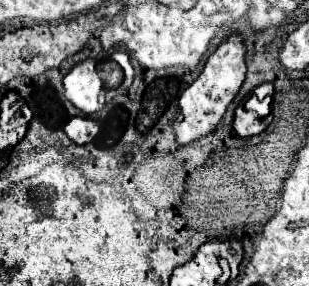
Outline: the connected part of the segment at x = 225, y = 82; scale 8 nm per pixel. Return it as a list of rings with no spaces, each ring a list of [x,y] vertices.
[[[239,36],[227,38],[207,60],[199,78],[181,94],[179,98],[179,114],[173,122],[177,144],[191,144],[199,138],[209,136],[217,124],[223,120],[227,106],[239,94],[239,88],[245,80],[245,46]]]

